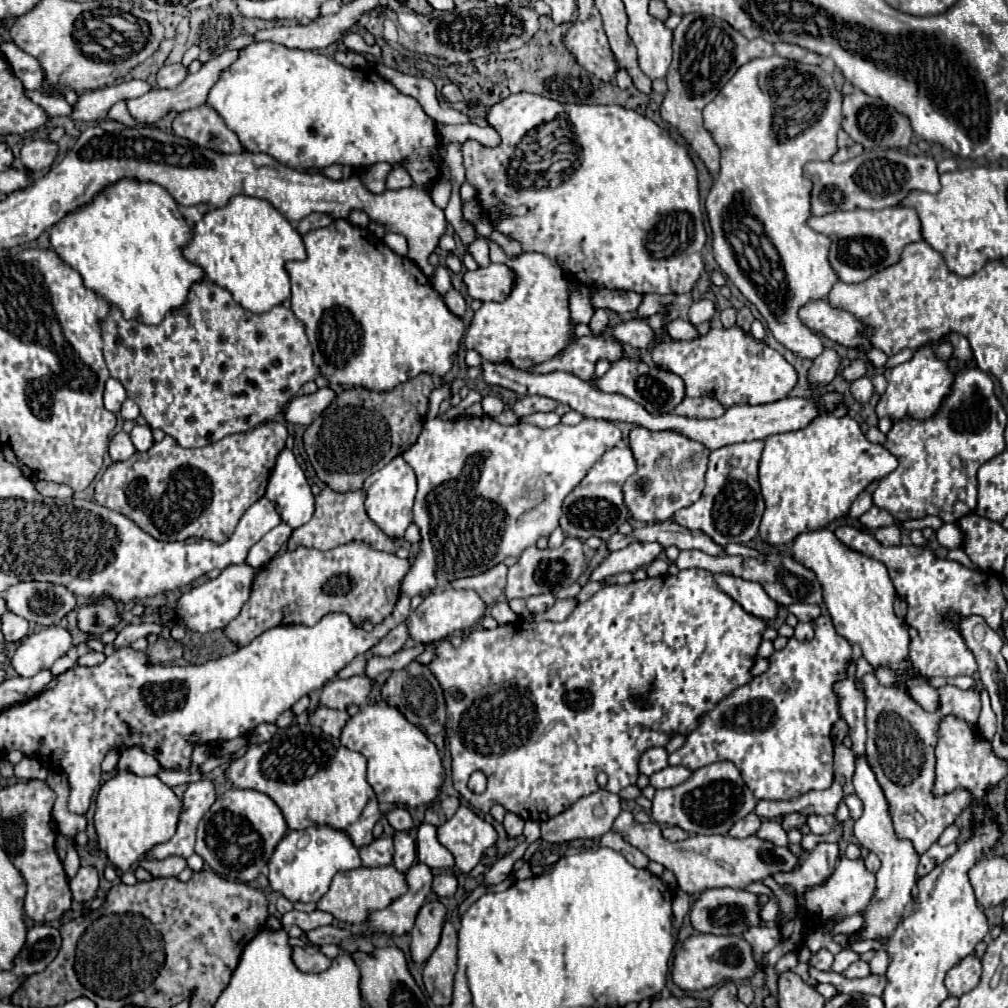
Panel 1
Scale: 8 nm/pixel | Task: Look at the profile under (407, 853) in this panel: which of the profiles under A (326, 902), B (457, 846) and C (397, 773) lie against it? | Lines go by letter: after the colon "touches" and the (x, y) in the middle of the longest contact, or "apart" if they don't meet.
A: touches (397, 869)
B: apart
C: apart

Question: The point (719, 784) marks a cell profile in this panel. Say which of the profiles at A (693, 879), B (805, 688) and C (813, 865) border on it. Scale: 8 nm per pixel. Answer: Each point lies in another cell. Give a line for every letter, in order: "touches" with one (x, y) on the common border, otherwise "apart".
A: touches (709, 834)
B: touches (739, 772)
C: apart

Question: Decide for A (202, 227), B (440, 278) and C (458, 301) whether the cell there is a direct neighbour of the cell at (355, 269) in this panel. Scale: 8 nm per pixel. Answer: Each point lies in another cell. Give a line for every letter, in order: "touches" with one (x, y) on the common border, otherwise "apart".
A: touches (294, 259)
B: touches (435, 288)
C: touches (450, 310)

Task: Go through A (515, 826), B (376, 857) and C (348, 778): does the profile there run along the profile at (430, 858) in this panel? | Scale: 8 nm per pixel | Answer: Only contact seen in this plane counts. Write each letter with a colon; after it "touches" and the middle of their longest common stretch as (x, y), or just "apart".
A: apart
B: apart
C: apart

